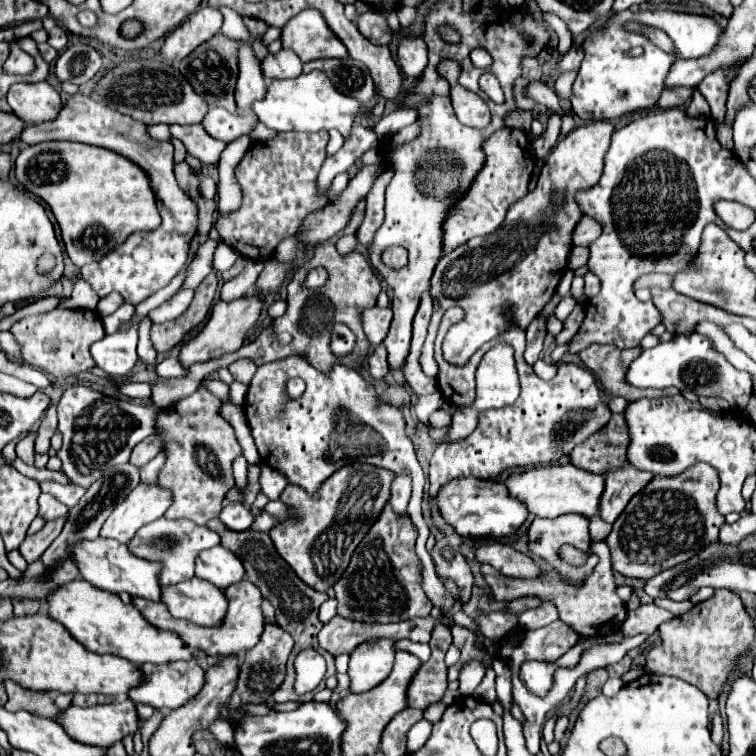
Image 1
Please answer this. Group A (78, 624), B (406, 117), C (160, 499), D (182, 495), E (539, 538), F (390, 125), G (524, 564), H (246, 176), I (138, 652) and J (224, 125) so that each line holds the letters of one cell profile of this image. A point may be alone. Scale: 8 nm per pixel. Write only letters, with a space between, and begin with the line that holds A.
A I
B F
C
D
E
G
H
J

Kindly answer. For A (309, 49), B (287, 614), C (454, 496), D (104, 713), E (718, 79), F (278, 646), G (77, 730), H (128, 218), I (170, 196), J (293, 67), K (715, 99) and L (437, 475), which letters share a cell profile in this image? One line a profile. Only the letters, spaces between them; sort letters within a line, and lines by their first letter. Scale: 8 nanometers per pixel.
A
B
C
D G
E K
F
H
I
J
L

